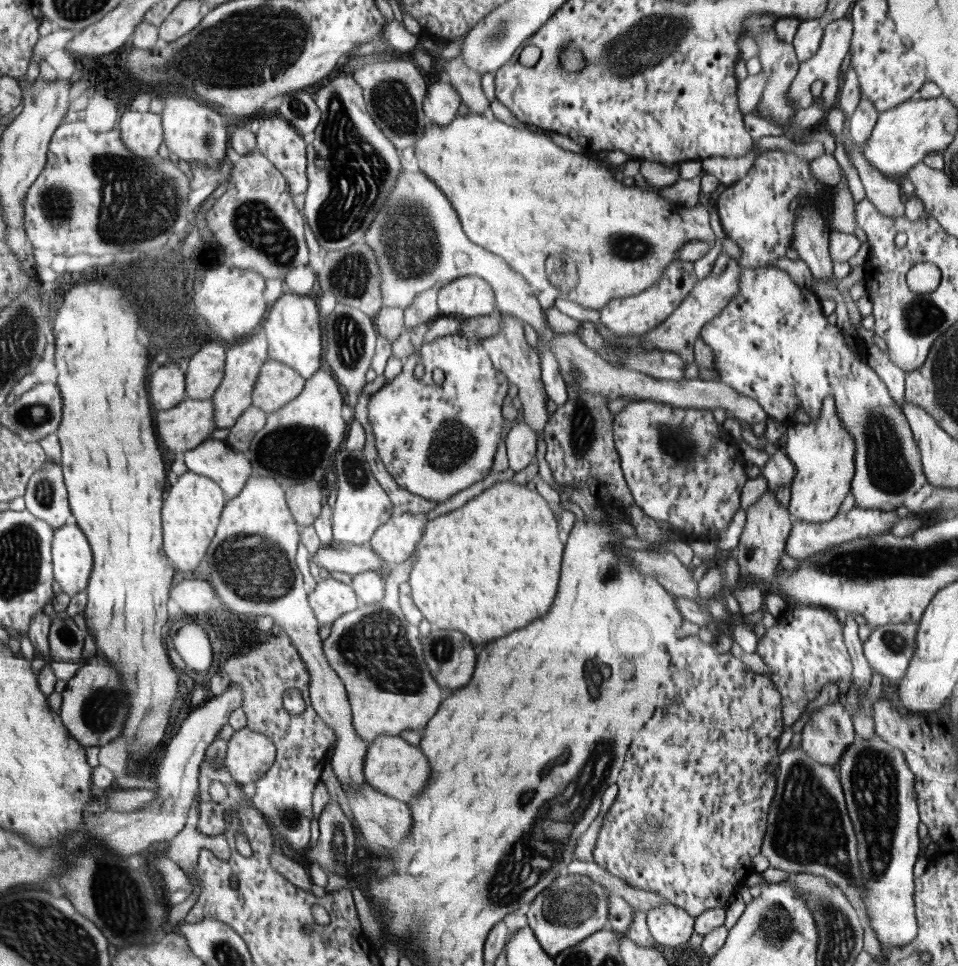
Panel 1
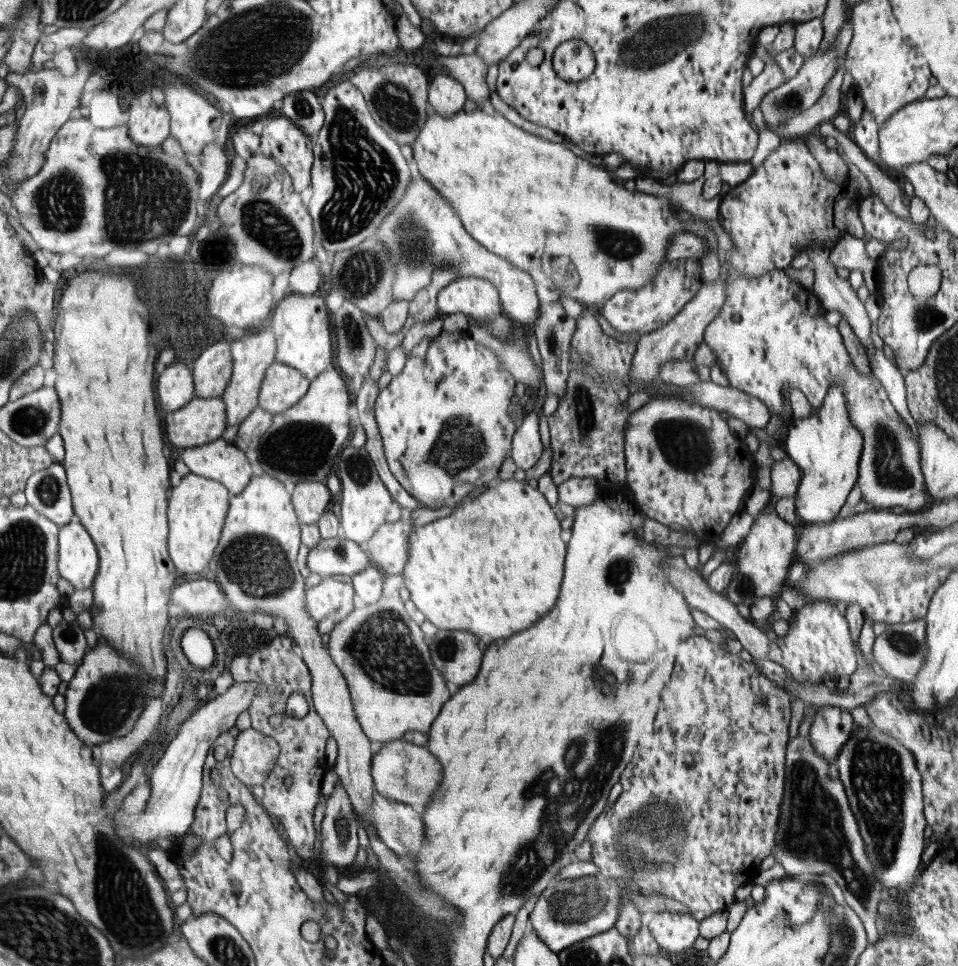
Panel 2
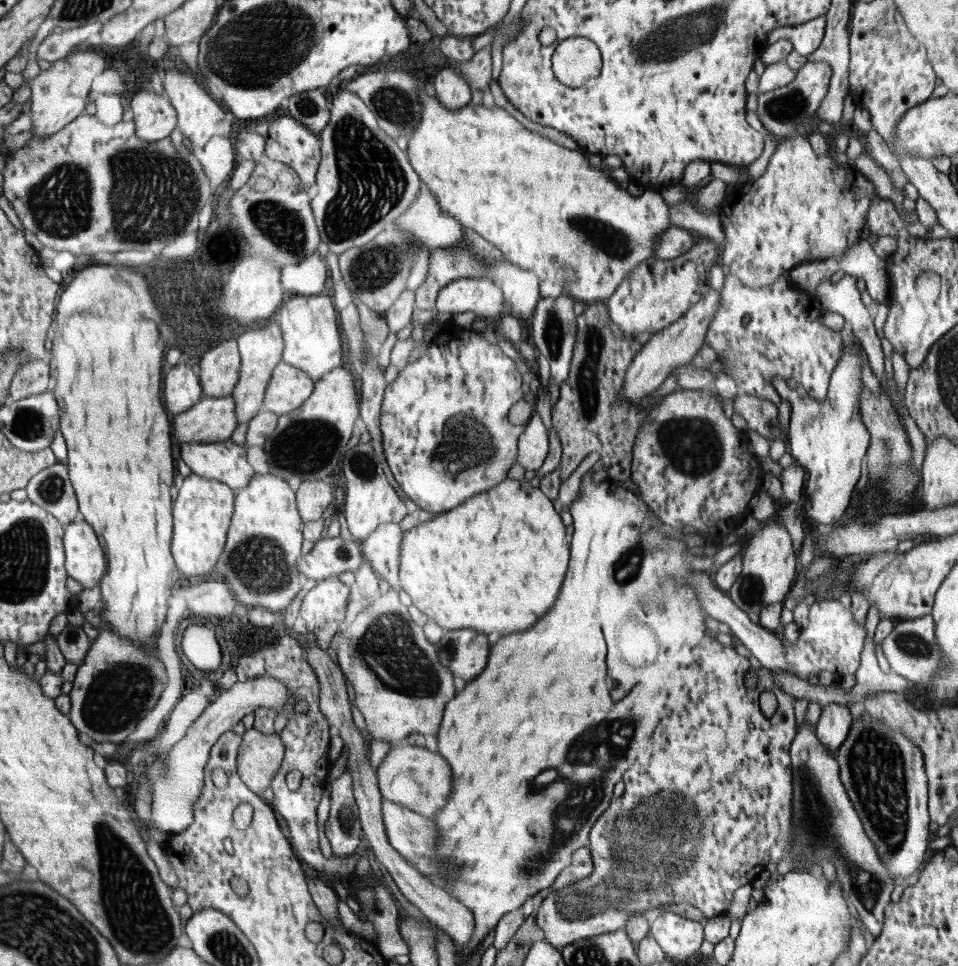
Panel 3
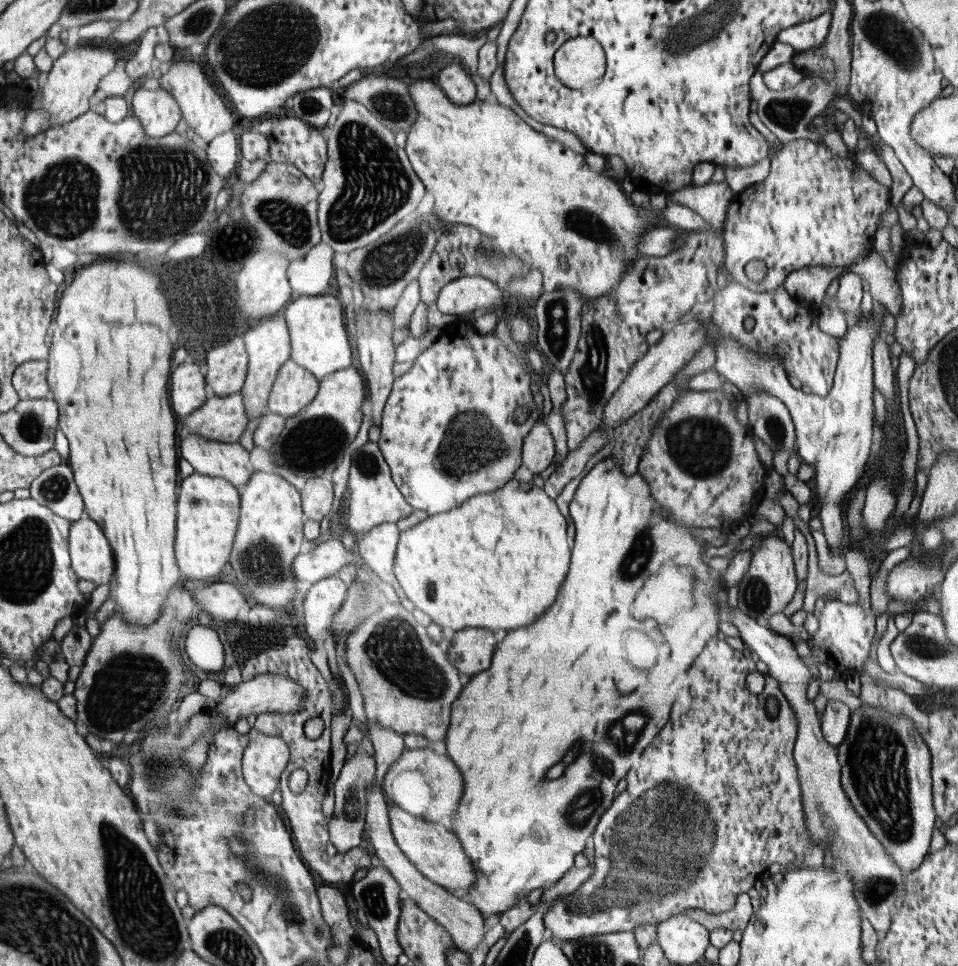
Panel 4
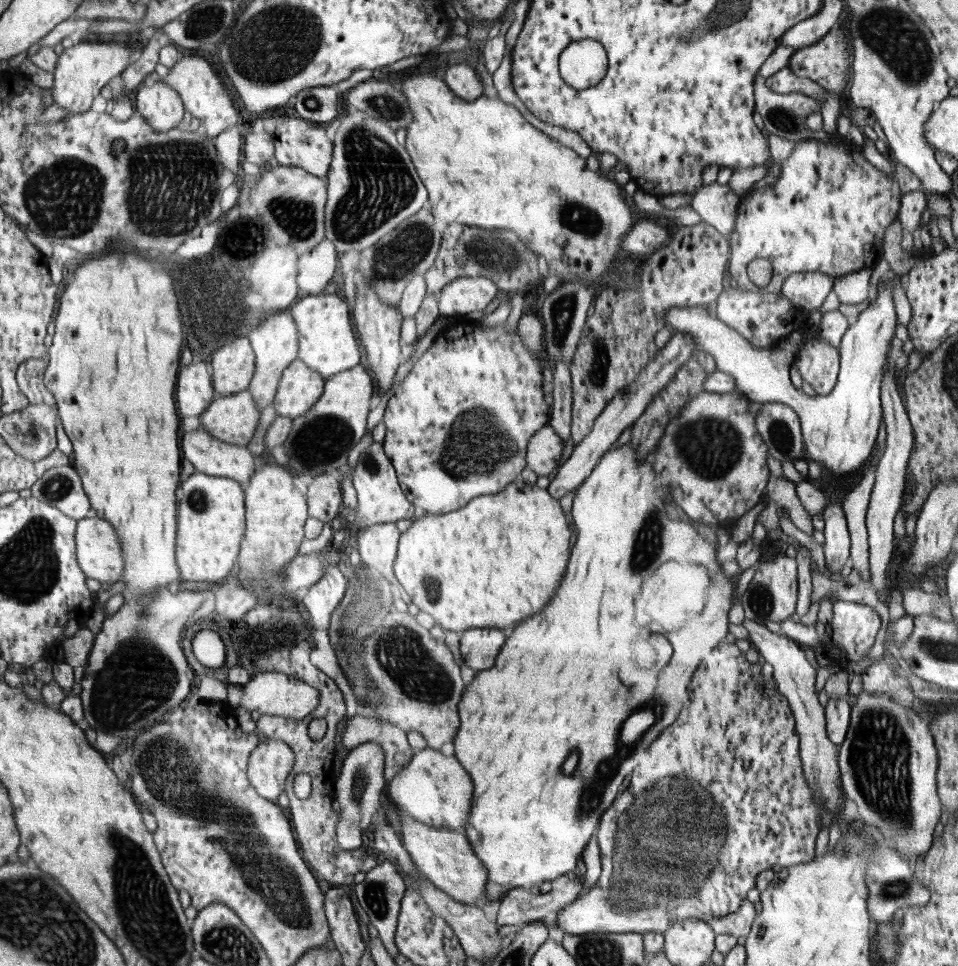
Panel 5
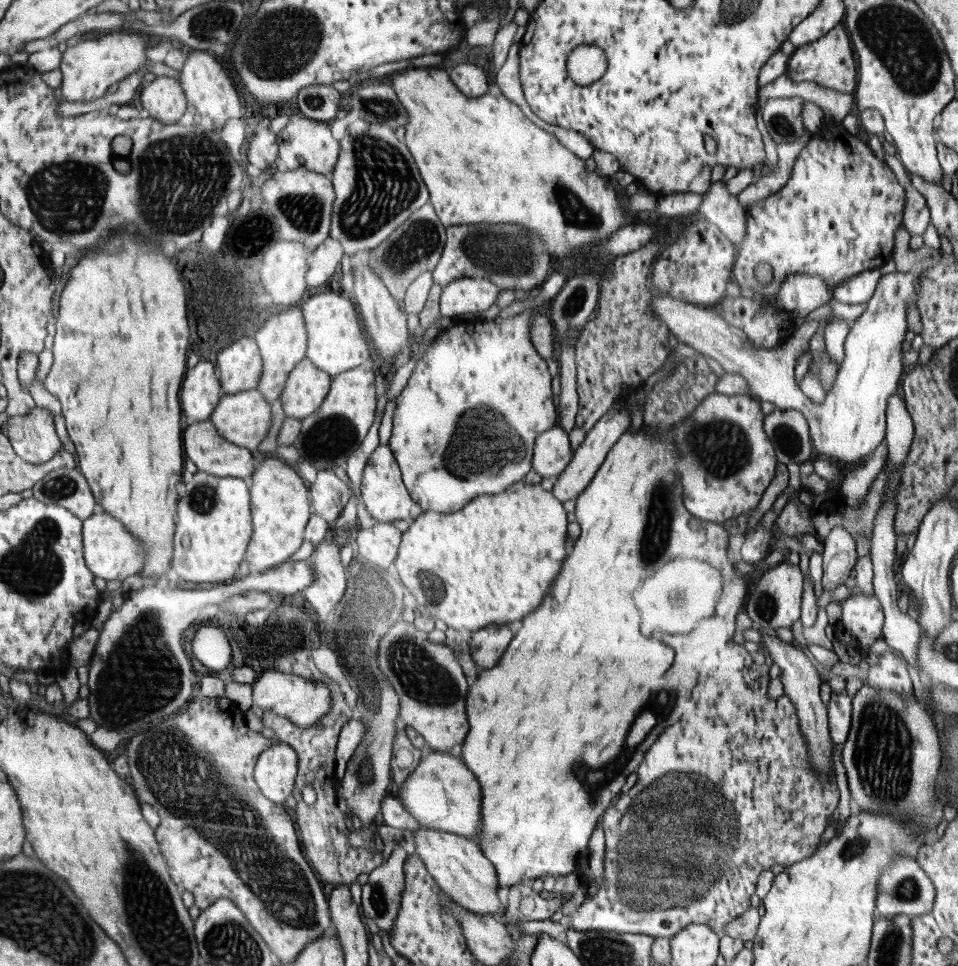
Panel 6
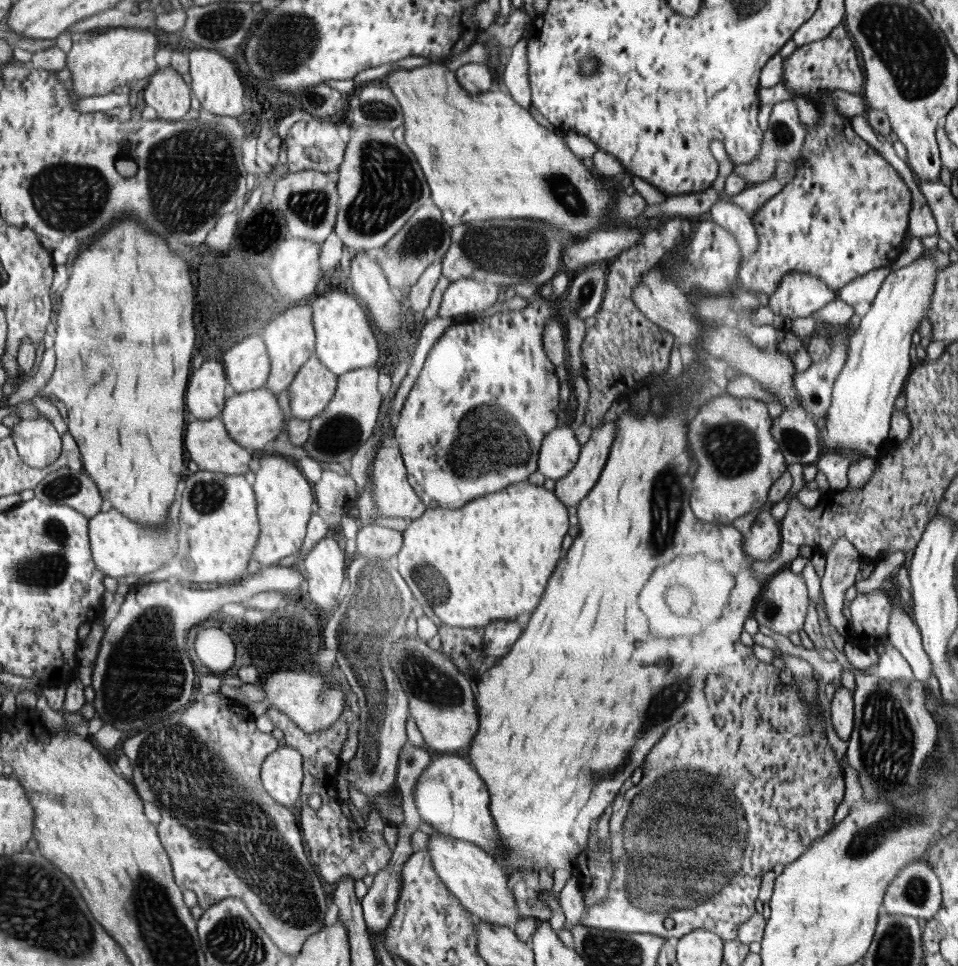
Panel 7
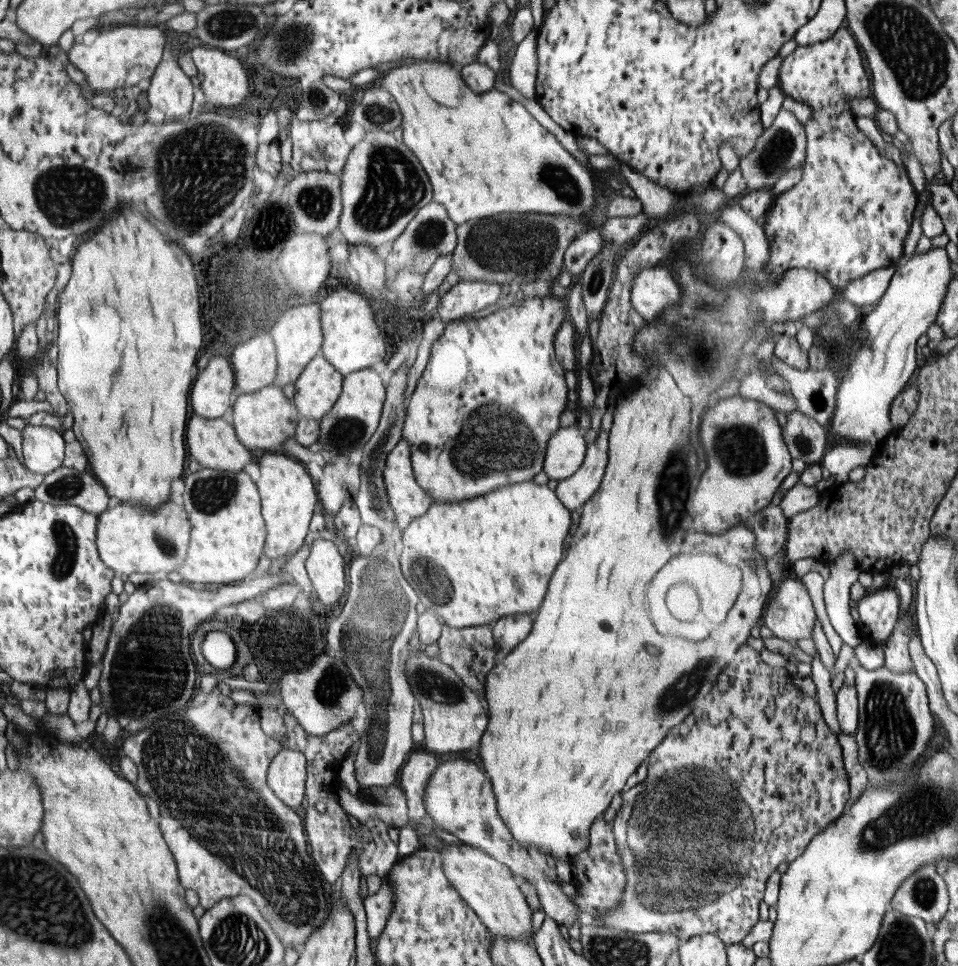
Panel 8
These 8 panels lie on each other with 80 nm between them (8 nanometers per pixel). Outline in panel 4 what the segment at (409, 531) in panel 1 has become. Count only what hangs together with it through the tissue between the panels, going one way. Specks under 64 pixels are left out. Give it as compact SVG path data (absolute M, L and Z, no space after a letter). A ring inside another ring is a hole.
M383 523L356 539L356 552L363 559L362 565L374 568L382 580L392 582L394 586L396 580L392 569L400 533L396 523Z

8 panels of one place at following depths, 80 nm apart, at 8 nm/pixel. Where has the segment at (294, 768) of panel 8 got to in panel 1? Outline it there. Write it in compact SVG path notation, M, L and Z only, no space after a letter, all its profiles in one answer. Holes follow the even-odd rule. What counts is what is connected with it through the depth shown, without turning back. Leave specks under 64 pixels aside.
M248 729L234 731L223 757L232 778L240 786L256 783L275 763L278 748L267 735Z

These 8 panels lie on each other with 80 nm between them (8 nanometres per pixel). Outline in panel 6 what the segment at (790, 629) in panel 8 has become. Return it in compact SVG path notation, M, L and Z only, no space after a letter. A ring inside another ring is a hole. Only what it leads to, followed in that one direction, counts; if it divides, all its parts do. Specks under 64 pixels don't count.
M786 561L768 571L762 571L762 577L754 580L746 597L746 612L753 626L767 628L792 628L792 624L800 618L802 595L804 592L804 574L799 566L792 566Z

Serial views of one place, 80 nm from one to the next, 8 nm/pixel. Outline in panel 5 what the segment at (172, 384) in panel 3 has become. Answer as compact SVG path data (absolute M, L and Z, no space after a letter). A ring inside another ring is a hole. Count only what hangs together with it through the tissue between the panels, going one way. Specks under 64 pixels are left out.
M203 361L186 365L179 374L176 402L184 417L200 417L214 401L214 380Z

